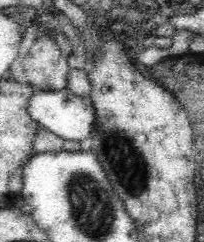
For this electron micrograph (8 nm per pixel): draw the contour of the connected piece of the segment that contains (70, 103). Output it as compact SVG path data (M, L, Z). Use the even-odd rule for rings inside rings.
M66 87L59 91L35 91L28 101L27 113L34 124L51 131L65 141L87 139L95 130L93 127L95 127L95 121L97 121L90 96L77 96Z

